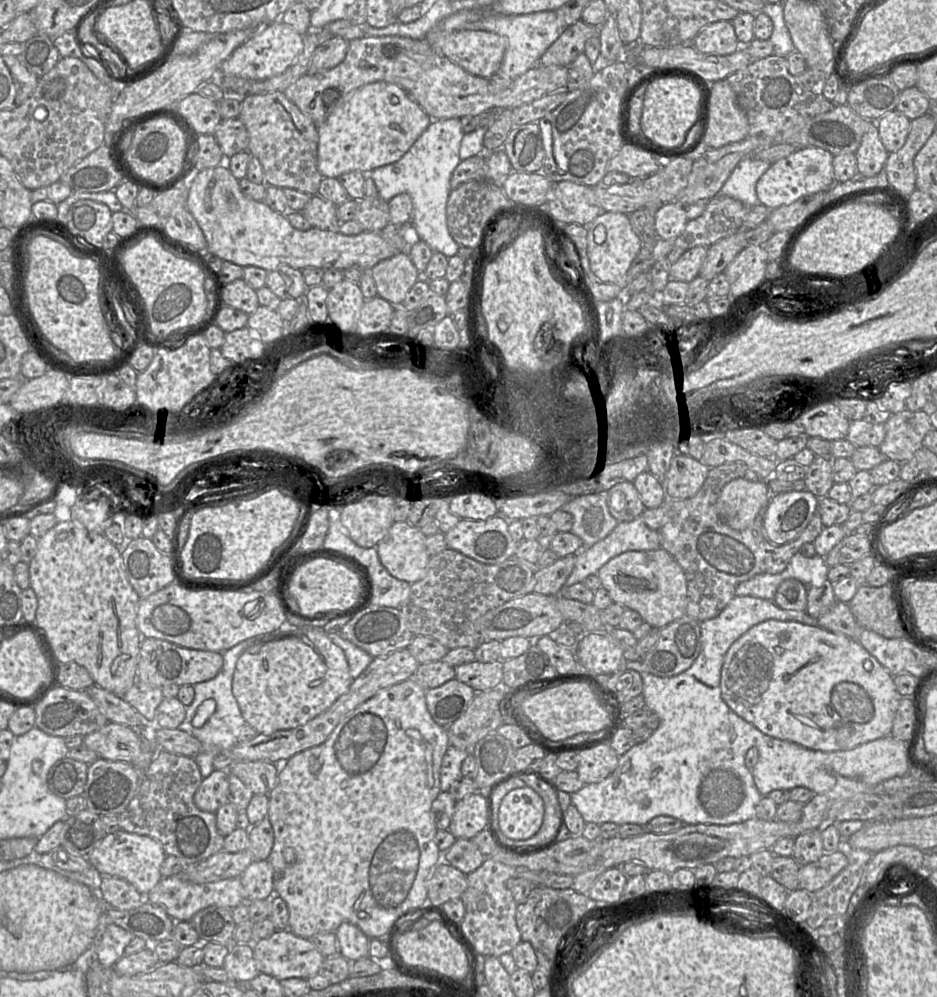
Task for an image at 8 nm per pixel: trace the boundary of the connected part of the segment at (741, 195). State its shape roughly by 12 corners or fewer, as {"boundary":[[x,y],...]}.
{"boundary":[[743,158],[720,190],[752,208],[756,183],[771,164]]}

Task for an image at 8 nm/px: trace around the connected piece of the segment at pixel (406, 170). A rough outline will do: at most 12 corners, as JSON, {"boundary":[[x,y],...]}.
{"boundary":[[458,118],[433,120],[398,161],[367,174],[387,202],[413,202],[411,238],[448,258]]}

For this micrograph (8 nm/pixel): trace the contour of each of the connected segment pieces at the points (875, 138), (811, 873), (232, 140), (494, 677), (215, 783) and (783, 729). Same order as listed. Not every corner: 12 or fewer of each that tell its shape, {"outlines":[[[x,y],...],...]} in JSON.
{"outlines":[[[876,122],[855,152],[857,172],[882,172],[888,155]],[[843,851],[800,867],[799,888],[816,892],[847,865]],[[238,117],[223,119],[213,134],[226,157],[248,149]],[[472,661],[455,668],[456,679],[475,692],[503,683],[503,661]],[[214,770],[194,795],[216,813],[228,802],[229,771]],[[769,619],[721,695],[764,734],[846,751],[891,734],[894,676],[856,639]]]}

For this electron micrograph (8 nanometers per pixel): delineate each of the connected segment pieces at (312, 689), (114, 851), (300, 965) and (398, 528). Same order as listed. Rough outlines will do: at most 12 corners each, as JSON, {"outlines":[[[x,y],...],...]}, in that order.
{"outlines":[[[292,624],[239,657],[232,692],[259,734],[294,729],[352,682],[323,627]],[[121,829],[87,856],[145,897],[163,878],[156,839]],[[277,930],[252,945],[259,973],[307,980],[325,959],[309,939]],[[394,522],[376,548],[396,579],[413,584],[430,559],[426,536]]]}

